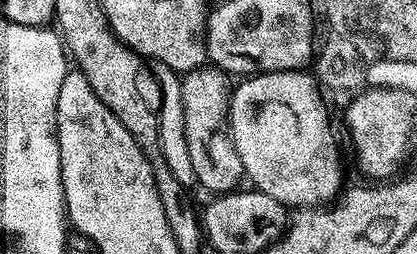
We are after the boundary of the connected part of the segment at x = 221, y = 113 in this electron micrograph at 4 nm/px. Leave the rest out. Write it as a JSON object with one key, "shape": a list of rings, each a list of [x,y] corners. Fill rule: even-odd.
{"shape":[[[200,65],[182,76],[181,104],[184,105],[185,113],[185,140],[189,149],[190,160],[193,163],[195,183],[203,186],[211,193],[230,193],[244,182],[245,176],[241,157],[237,157],[237,149],[231,140],[231,124],[229,112],[231,110],[231,93],[233,90],[232,80],[226,71],[214,65]]]}

